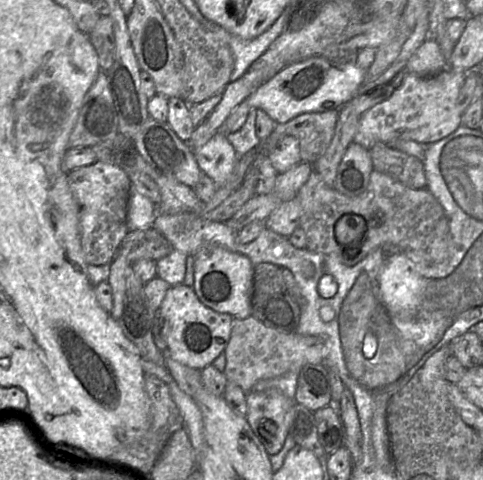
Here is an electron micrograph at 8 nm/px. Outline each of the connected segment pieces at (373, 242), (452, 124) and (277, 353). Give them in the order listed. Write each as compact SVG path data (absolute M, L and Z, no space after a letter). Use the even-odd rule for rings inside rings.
M374 169L365 191L357 196L347 196L327 185L321 175L313 171L296 197L301 205L300 228L306 234L306 249L315 253L336 255L344 265L353 266L373 250L384 246L399 248L407 252L412 258L430 263L442 262L449 255L450 231L448 219L441 203L427 188L410 187L388 174ZM346 214L362 216L366 221L366 231L361 239L342 247L335 237L335 224Z
M453 68L427 77L408 73L387 99L362 114L353 142L370 149L377 142L389 145L396 140L433 143L450 135L461 125L462 112L457 100L466 74Z
M249 315L244 319L234 318L224 353L224 373L227 382L235 383L245 392L249 392L254 390L260 381L280 377L289 371L300 371L307 364L324 364L326 338L320 335L301 335L297 332L282 333Z

